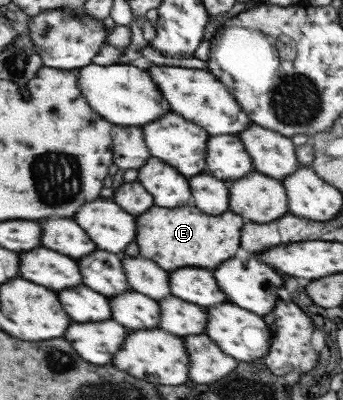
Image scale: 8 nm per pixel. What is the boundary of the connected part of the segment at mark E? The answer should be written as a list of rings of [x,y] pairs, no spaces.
[[[193,204],[180,208],[152,206],[148,213],[138,216],[139,234],[136,237],[140,255],[160,265],[165,271],[184,267],[212,270],[233,258],[239,250],[239,232],[244,220],[232,212],[218,215],[203,214]]]

